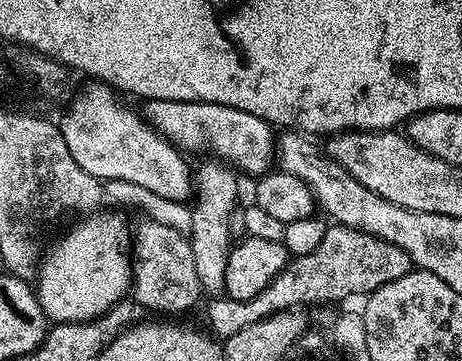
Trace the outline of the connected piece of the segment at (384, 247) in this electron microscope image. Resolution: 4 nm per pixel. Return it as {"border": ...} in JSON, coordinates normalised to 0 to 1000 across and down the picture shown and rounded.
{"border":[[[723,618],[706,629],[699,670],[690,670],[690,681],[673,693],[673,704],[632,712],[615,748],[567,809],[552,814],[552,825],[455,828],[448,909],[463,934],[485,936],[526,914],[526,903],[543,903],[543,892],[561,892],[597,864],[669,848],[660,842],[747,831],[753,820],[788,823],[838,781],[855,781],[855,770],[872,770],[872,759],[896,751],[896,742],[894,717],[844,665]]]}

